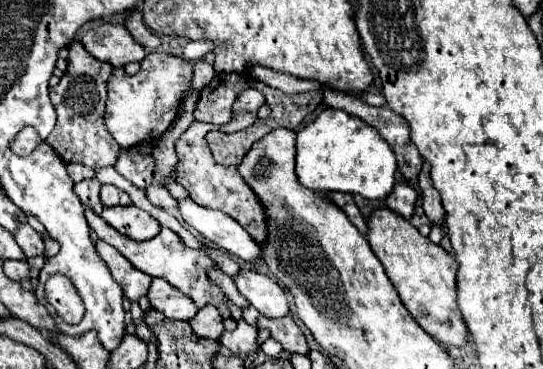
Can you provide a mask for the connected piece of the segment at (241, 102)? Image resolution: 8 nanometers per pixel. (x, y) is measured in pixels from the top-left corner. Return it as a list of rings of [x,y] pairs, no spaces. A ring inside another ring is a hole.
[[[243,90],[237,94],[237,100],[233,104],[233,118],[229,124],[225,124],[225,130],[241,130],[245,124],[243,116],[257,116],[257,110],[263,106],[265,98],[259,90]],[[231,126],[231,128],[229,128]]]

